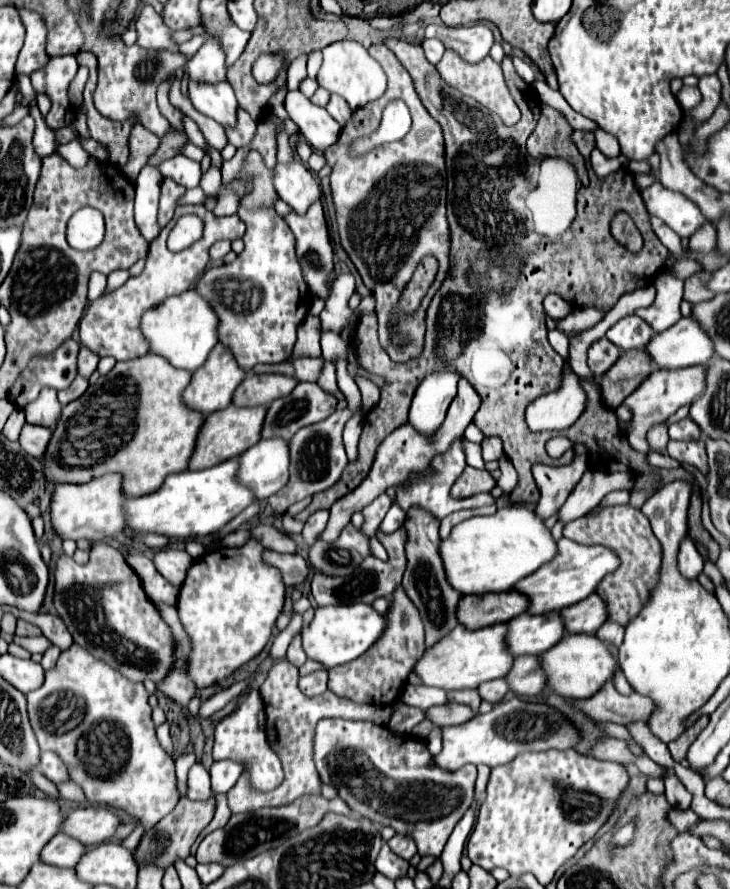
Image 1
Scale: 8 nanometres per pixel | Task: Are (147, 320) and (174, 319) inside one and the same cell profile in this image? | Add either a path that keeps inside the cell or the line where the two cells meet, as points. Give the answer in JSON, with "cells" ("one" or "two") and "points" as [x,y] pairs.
{"cells":"one","points":[[160,319]]}

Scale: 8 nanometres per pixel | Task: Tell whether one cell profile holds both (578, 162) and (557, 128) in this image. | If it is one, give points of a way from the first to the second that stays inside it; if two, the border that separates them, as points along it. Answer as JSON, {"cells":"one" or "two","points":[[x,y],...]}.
{"cells":"one","points":[[559,145]]}

